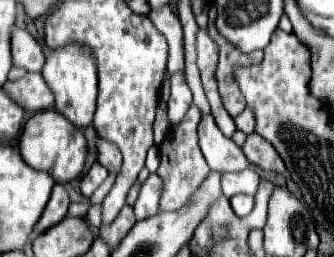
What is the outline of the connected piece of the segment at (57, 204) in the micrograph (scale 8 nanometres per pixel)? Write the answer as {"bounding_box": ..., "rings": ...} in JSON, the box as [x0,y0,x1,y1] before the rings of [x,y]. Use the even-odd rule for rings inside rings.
{"bounding_box":[36,184,70,234],"rings":[[[56,184],[54,190],[52,190],[52,196],[50,196],[50,202],[48,202],[42,218],[36,224],[36,232],[42,234],[50,226],[54,226],[60,220],[64,220],[66,212],[68,212],[68,206],[70,206],[70,196],[68,196],[66,188],[62,184]]]}

